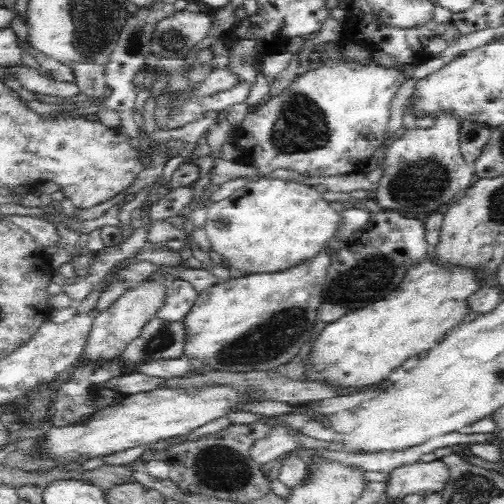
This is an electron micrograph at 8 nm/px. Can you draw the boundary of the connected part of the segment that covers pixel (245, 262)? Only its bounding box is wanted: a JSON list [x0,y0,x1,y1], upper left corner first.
[203,176,342,275]

